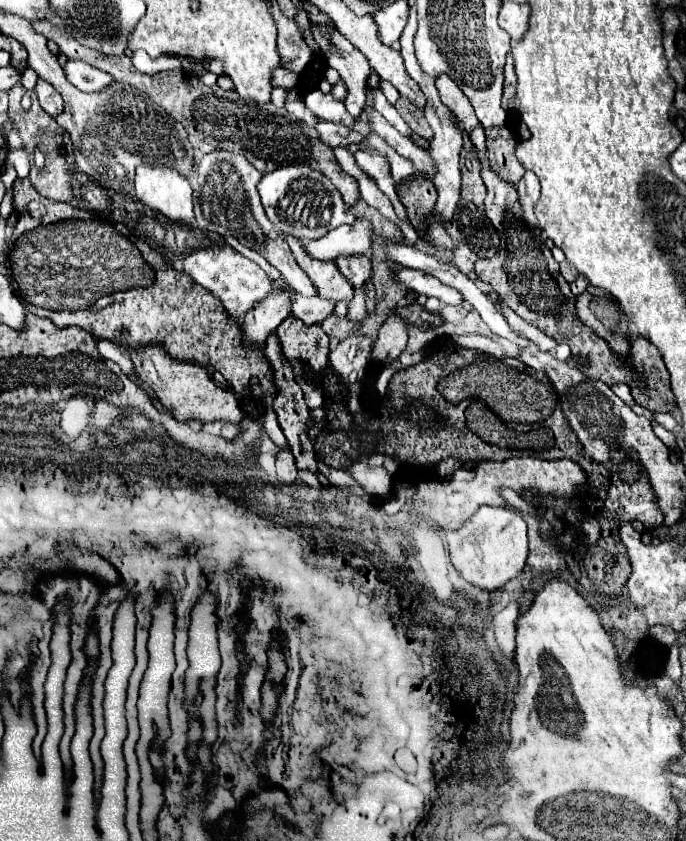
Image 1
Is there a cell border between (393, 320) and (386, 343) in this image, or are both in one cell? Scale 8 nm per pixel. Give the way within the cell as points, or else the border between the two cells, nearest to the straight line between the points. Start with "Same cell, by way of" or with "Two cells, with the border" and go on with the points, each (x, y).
Same cell, by way of (393, 332)

